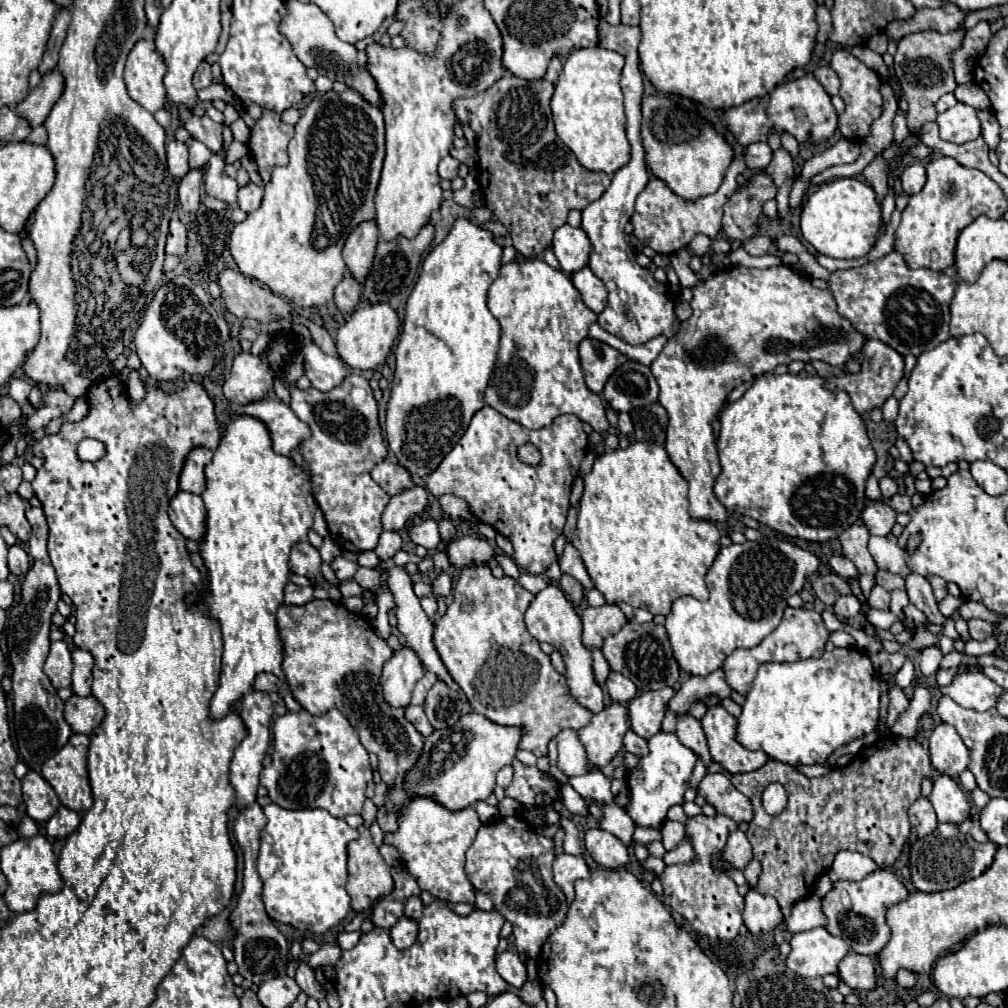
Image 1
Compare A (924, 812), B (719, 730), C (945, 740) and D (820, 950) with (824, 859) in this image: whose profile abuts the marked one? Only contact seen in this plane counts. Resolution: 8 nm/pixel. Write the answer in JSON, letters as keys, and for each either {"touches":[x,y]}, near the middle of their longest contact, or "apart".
{"A":{"touches":[908,814]},"B":{"touches":[752,770]},"C":{"touches":[930,758]},"D":"apart"}

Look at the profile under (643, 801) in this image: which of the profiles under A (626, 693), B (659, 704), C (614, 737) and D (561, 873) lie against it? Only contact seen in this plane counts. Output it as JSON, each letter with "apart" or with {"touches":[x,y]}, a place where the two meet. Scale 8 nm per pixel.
{"A":"apart","B":{"touches":[653,734]},"C":"apart","D":"apart"}

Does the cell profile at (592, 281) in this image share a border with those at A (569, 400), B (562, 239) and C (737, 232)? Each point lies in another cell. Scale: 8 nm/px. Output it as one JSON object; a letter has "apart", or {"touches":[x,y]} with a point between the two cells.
{"A":{"touches":[580,295]},"B":{"touches":[577,270]},"C":"apart"}

